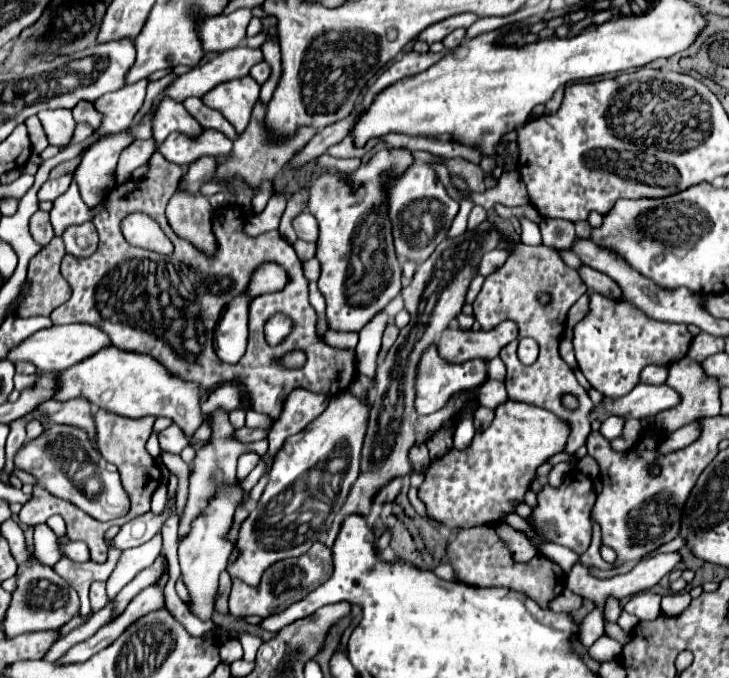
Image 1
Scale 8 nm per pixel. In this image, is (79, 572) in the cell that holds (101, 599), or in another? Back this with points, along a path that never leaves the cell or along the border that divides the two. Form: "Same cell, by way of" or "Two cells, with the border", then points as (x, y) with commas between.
Two cells, with the border (91, 614), (89, 588), (92, 586), (92, 583), (95, 583), (96, 581), (106, 582)

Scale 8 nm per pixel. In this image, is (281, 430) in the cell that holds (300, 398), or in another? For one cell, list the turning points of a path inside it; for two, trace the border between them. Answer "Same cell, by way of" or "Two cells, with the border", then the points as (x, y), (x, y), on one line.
Same cell, by way of (289, 414)

